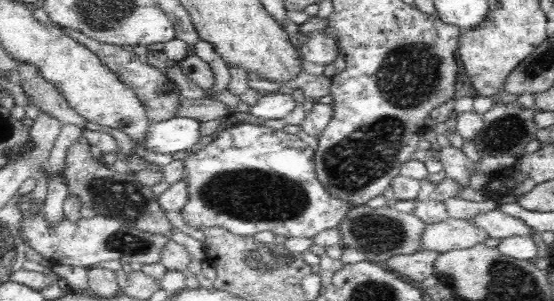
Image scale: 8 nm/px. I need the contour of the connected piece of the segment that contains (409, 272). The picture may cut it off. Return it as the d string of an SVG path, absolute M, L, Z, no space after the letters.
M421 250L413 254L396 254L384 260L383 266L396 272L401 277L415 284L419 284L434 272L435 259L439 252Z

